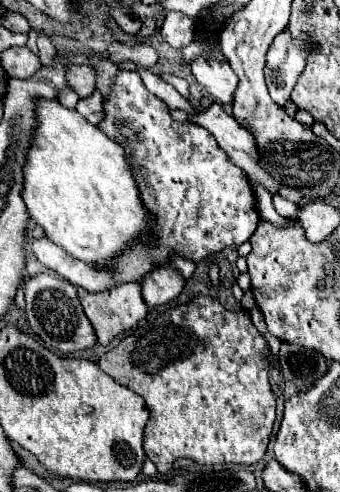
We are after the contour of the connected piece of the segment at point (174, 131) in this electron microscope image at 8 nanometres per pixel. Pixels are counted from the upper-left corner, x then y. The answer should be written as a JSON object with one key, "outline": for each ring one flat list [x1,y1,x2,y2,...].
{"outline":[[117,72,113,94,105,102,105,118,99,128,125,148,125,156,135,168,141,200,157,216,155,234,149,244,141,242,125,252,113,272,73,260,73,256,43,236,33,240,31,248,45,268,63,276,73,286,101,292,119,282,141,280,153,266,165,262,169,252,181,252,199,262,227,246,239,246,253,236,259,224,259,212,245,172,229,160,209,130,191,122,175,122,169,116,167,104,143,86,137,72]]}

